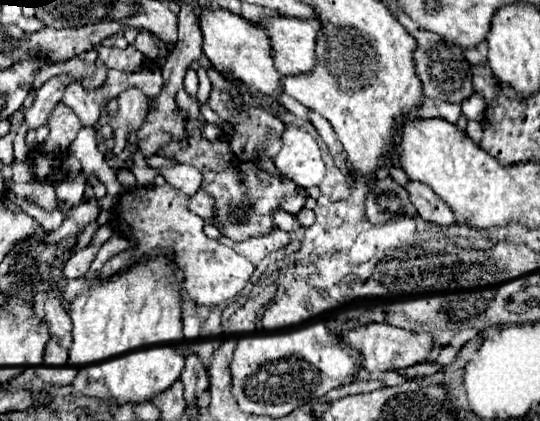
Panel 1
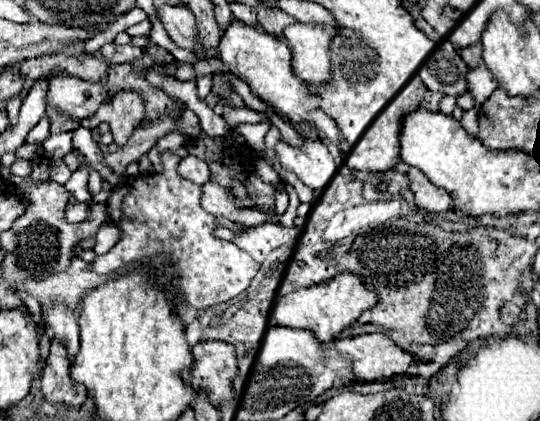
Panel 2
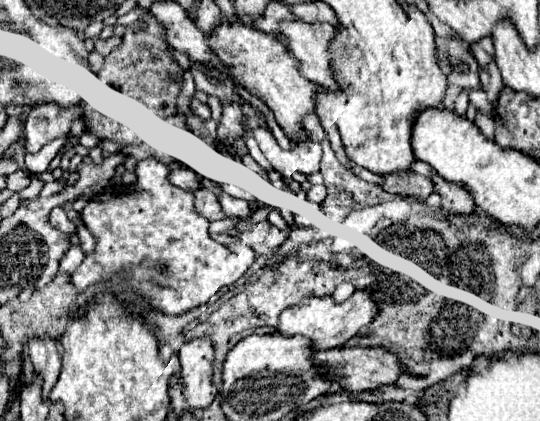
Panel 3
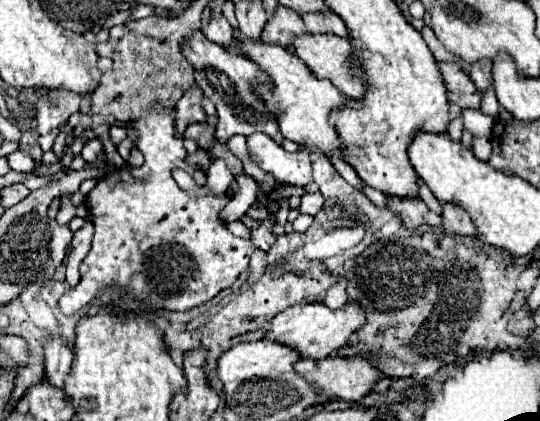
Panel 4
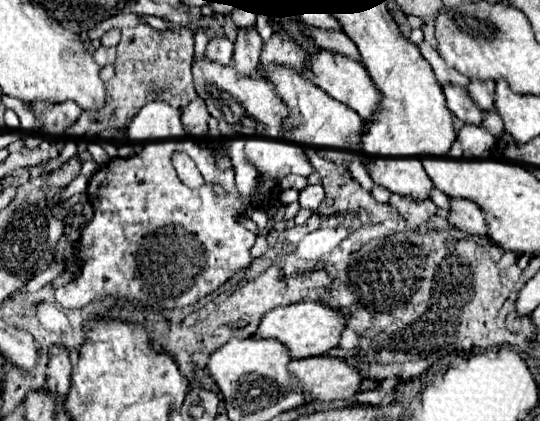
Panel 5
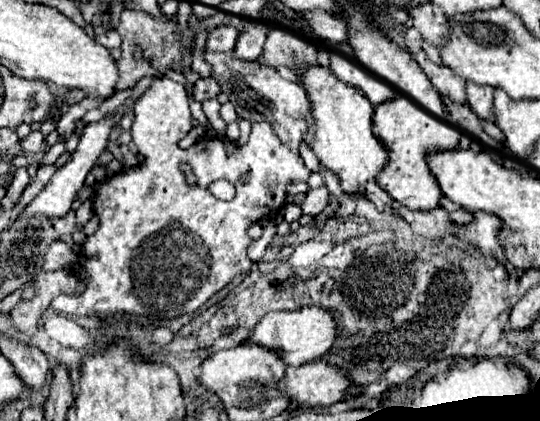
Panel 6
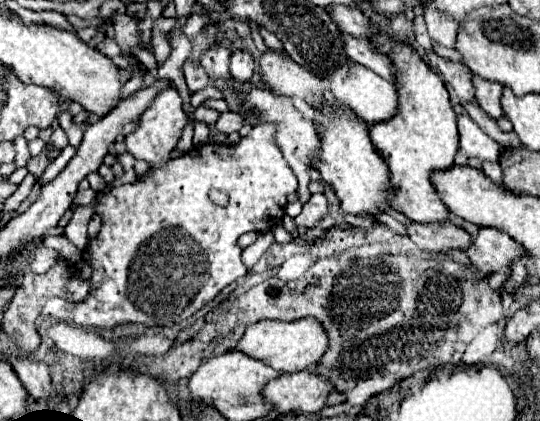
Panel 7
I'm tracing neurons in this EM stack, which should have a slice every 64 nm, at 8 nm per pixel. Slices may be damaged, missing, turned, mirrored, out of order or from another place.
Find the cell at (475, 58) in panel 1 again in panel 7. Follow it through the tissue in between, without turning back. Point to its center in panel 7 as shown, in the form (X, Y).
(488, 93)

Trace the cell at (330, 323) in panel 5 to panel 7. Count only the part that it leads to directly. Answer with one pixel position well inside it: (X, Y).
(289, 346)

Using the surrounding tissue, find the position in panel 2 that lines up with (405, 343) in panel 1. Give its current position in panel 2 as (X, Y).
(401, 349)

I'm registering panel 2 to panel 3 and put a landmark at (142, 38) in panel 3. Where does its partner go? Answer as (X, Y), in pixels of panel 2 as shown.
(156, 45)

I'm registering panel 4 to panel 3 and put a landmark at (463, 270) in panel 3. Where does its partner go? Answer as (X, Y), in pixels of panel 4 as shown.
(457, 283)

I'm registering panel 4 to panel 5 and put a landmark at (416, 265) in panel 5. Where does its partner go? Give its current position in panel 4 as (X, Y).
(415, 274)

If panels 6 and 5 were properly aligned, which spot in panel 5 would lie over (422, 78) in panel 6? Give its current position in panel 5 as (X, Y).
(427, 77)

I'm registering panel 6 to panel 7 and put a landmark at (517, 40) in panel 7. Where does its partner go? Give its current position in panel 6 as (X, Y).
(513, 48)

